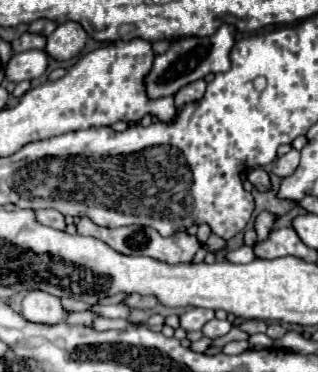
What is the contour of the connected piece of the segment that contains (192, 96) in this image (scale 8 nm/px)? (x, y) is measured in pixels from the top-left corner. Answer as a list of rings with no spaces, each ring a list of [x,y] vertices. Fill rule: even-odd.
[[[198,80],[198,82],[190,82],[190,86],[184,86],[182,90],[178,90],[178,94],[174,94],[174,104],[178,108],[182,108],[188,102],[196,102],[204,96],[206,92],[206,82]]]

